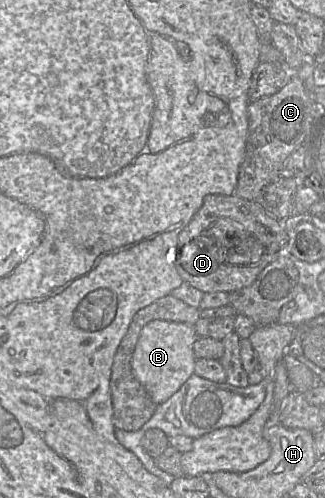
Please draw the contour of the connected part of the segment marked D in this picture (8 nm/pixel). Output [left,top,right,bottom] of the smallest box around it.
[176,194,288,293]

